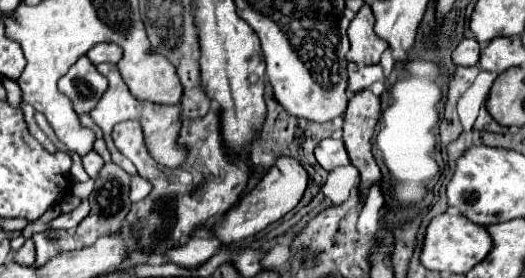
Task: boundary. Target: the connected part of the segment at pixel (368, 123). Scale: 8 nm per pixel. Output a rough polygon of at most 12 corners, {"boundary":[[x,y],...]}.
{"boundary":[[369,89],[349,99],[343,143],[361,173],[361,193],[381,179],[371,139],[381,101]]}

